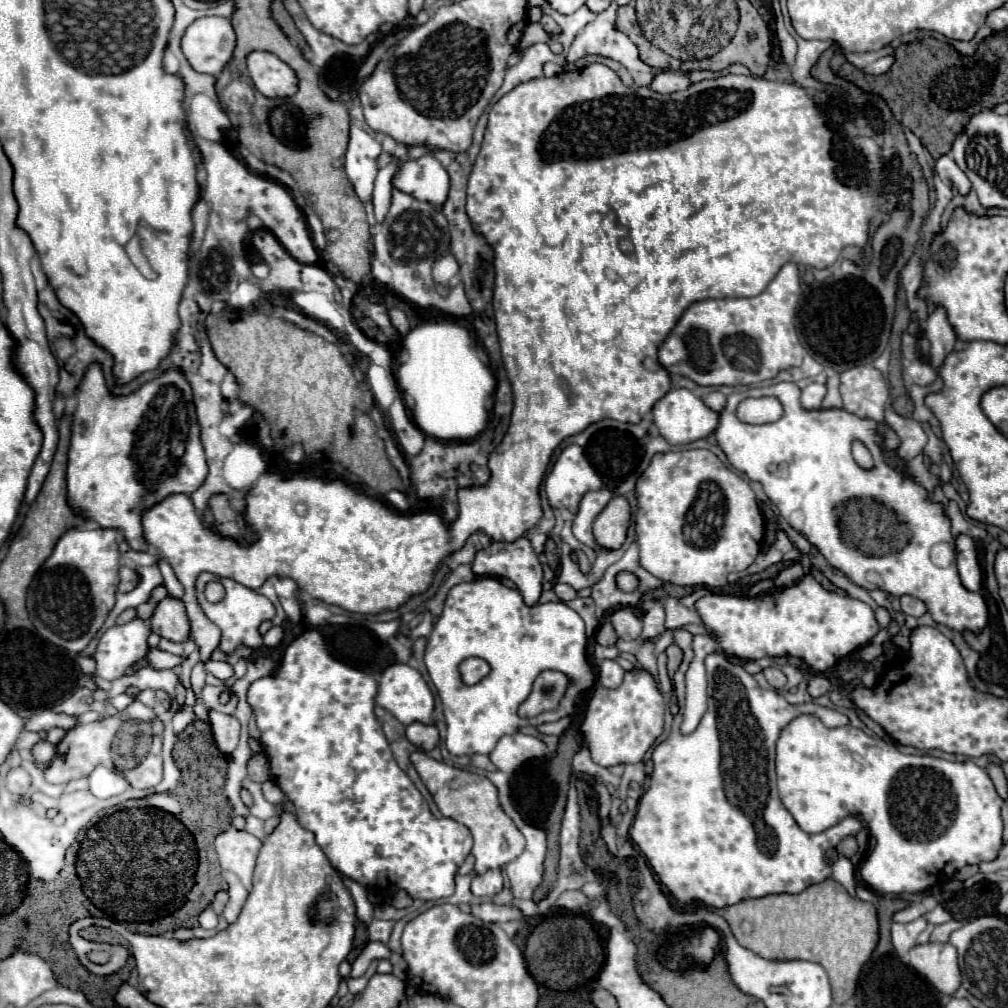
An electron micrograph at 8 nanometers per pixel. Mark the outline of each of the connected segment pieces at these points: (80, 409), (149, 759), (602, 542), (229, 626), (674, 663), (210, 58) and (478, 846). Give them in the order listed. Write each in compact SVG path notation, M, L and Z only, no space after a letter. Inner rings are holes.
M91 363L79 391L81 397L73 413L73 435L67 465L69 505L83 517L97 521L101 527L121 529L131 549L147 551L141 529L141 513L173 493L191 495L207 477L207 461L199 439L201 427L193 405L191 385L185 379L183 369L173 367L129 395L113 395L107 387L101 365Z
M161 745L151 747L151 753L143 759L143 763L139 763L135 769L127 771L125 777L129 779L129 783L135 789L147 789L153 787L161 781Z
M613 497L593 523L593 535L603 551L619 549L625 541L629 527L631 507L625 497Z
M201 573L199 579L197 579L197 599L199 599L199 605L201 609L205 611L205 615L221 629L221 651L225 653L231 653L237 645L249 645L249 647L261 647L263 645L263 637L259 635L259 623L261 621L267 621L275 615L275 607L271 605L271 601L259 593L255 593L253 589L249 587L243 587L241 583L233 581L233 579L219 579L217 575L211 575L211 573ZM209 581L221 581L223 587L225 587L225 597L217 603L209 603L205 599L205 585Z
M671 645L671 647L667 647L667 657L669 657L669 661L667 661L667 669L669 669L669 675L673 675L675 671L677 671L677 667L679 667L679 663L681 663L681 659L683 659L683 651L677 647L677 645Z
M201 17L187 27L181 49L195 71L219 75L233 55L235 41L231 19Z
M423 751L411 753L411 763L415 765L425 787L429 789L441 815L449 817L457 823L463 823L471 831L471 835L473 835L471 853L475 857L473 875L479 875L487 869L501 869L507 863L511 863L511 859L517 859L523 853L525 839L517 831L513 821L503 813L503 809L497 801L497 789L493 787L493 783L487 777L435 761L435 759L427 757Z

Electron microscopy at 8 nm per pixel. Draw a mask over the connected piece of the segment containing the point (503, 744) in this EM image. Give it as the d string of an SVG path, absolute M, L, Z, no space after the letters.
M513 733L499 739L497 747L489 753L489 759L499 771L513 773L527 759L545 757L545 753L547 753L547 747L541 739L523 735L523 733Z

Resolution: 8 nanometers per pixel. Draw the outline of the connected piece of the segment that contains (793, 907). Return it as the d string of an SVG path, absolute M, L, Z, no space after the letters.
M833 879L811 885L797 895L785 893L745 899L717 909L717 913L729 923L739 945L765 959L805 959L823 965L831 981L833 1003L847 1003L853 997L861 967L879 939L875 905L851 897Z

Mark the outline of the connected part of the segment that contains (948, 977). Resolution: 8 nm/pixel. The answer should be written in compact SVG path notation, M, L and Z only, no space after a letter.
M923 943L909 951L911 965L925 975L935 989L953 995L961 985L957 951L951 943Z

